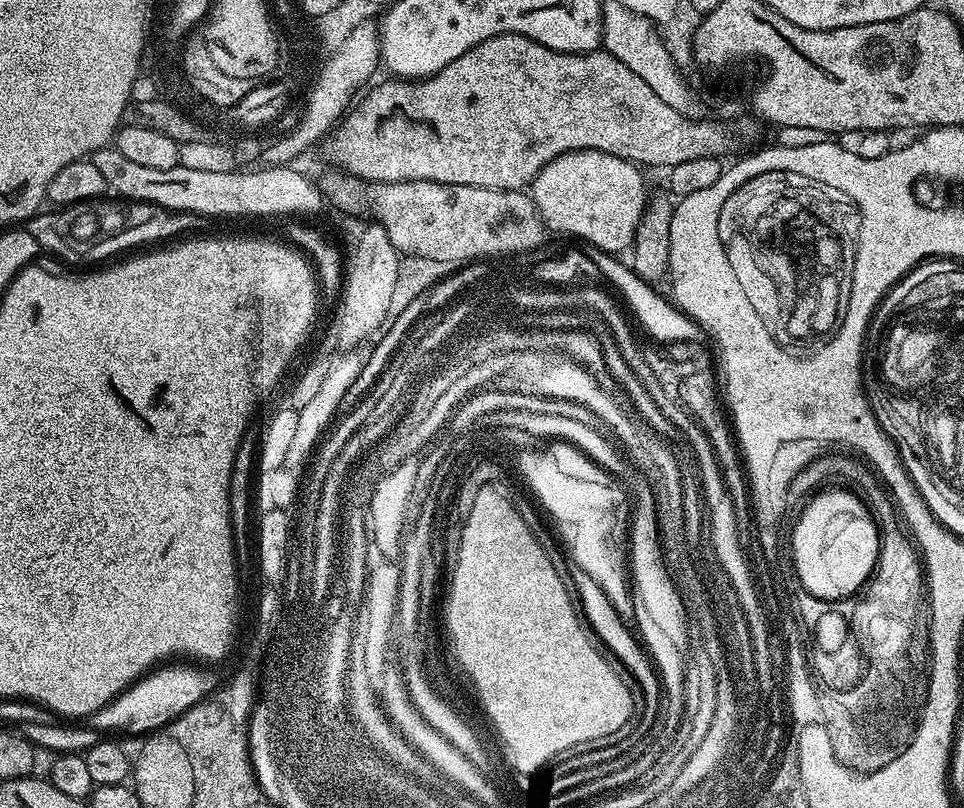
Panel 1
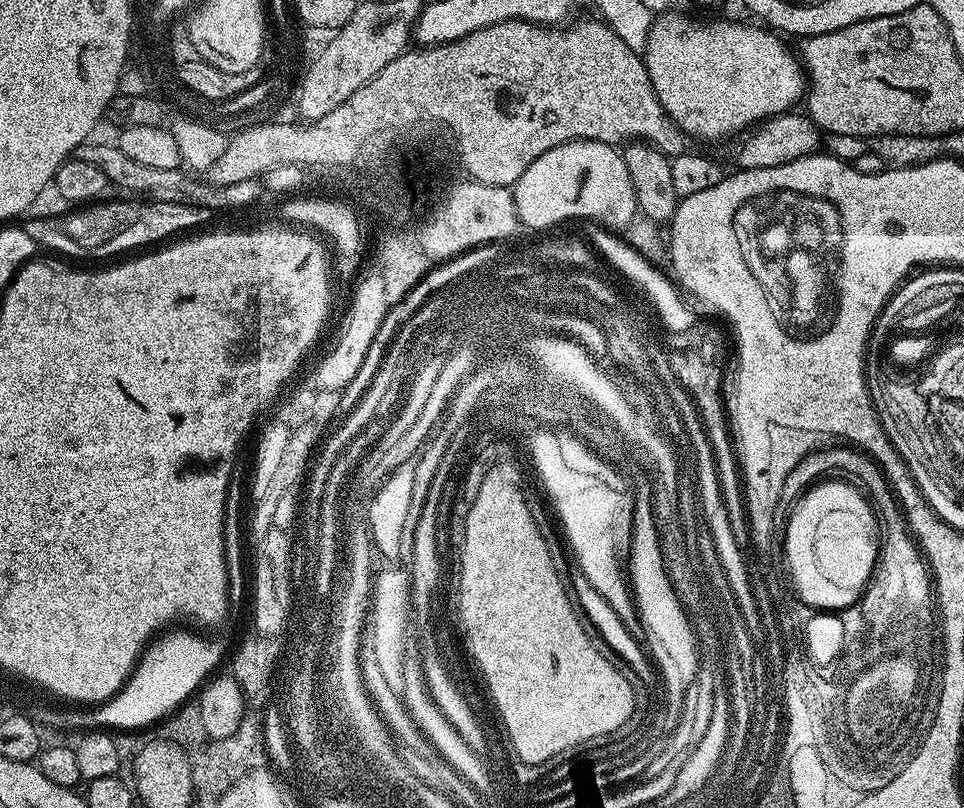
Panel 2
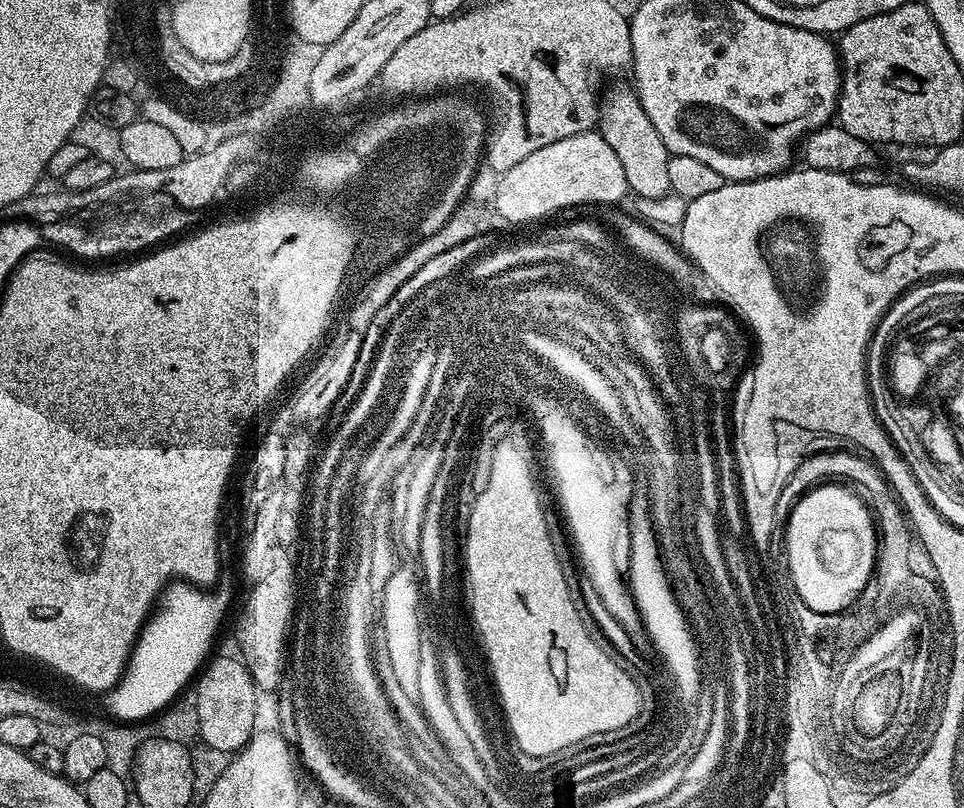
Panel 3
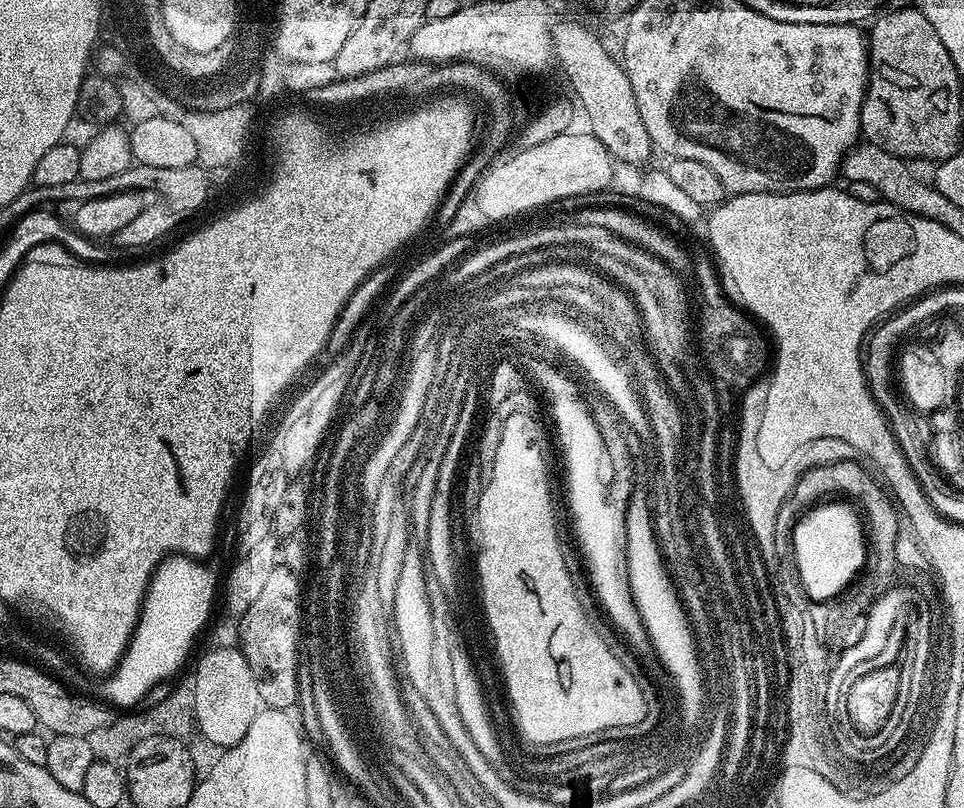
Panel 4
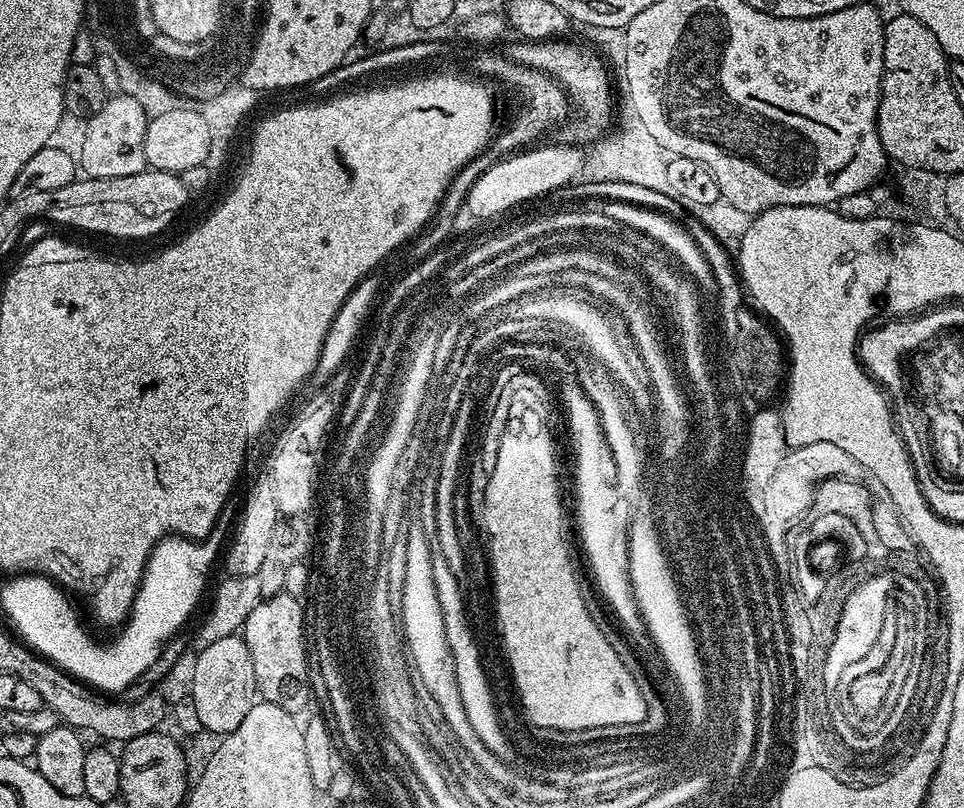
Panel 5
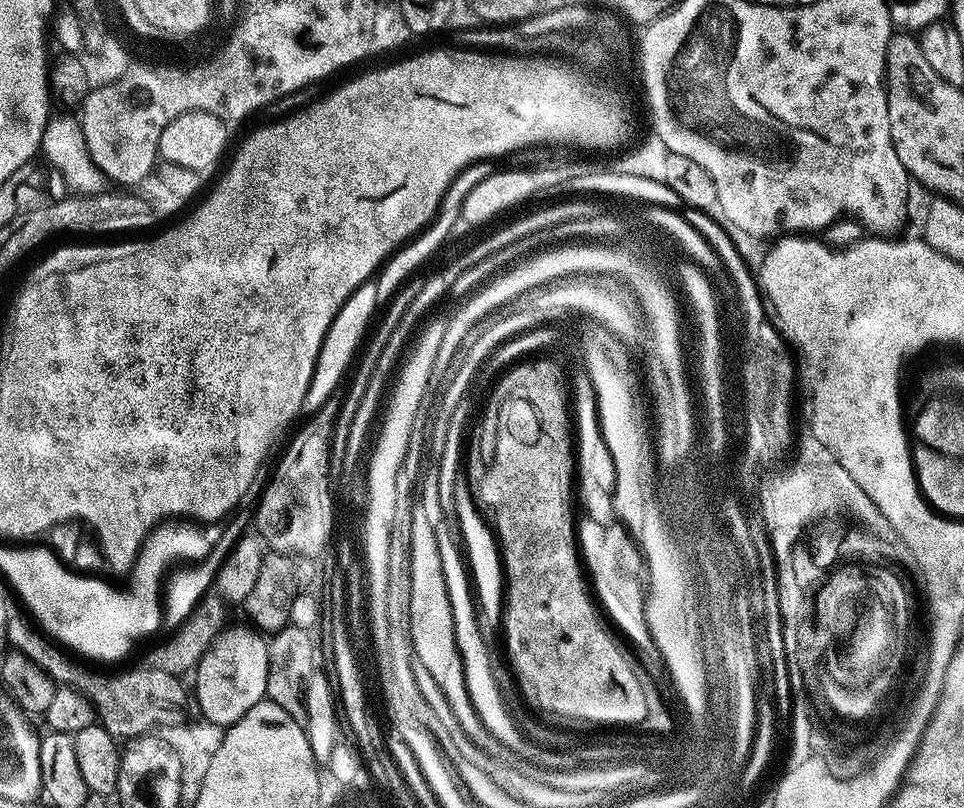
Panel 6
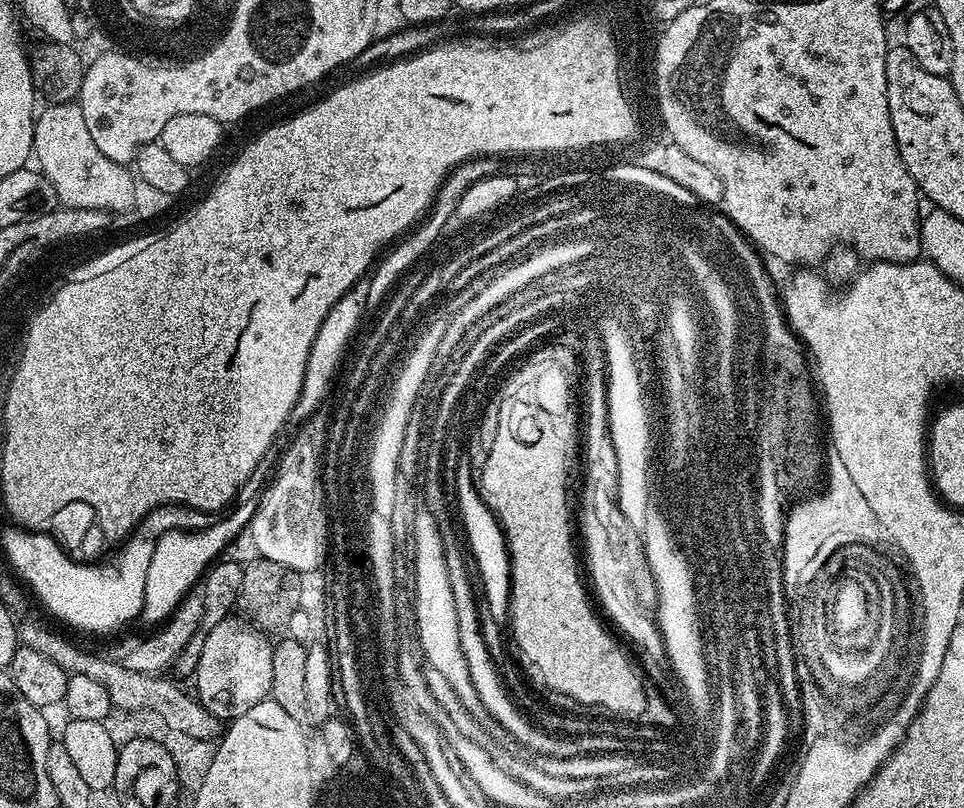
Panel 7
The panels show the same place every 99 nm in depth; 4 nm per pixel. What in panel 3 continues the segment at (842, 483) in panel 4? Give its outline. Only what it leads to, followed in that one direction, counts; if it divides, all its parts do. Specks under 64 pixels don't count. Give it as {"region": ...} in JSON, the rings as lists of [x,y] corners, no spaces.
{"region":[[[847,450],[819,452],[806,457],[802,461],[798,470],[794,470],[794,474],[790,474],[786,486],[782,486],[782,494],[778,494],[780,508],[774,506],[777,517],[776,524],[780,524],[780,520],[787,524],[792,508],[801,499],[808,496],[813,489],[821,487],[825,482],[847,482],[852,486],[857,484],[861,489],[856,488],[866,497],[867,507],[874,513],[874,523],[878,529],[878,548],[886,548],[886,550],[892,550],[892,552],[894,550],[896,552],[910,550],[914,532],[900,501],[896,499],[896,493],[893,492],[892,485],[885,480],[884,473],[876,467],[871,459]]]}

